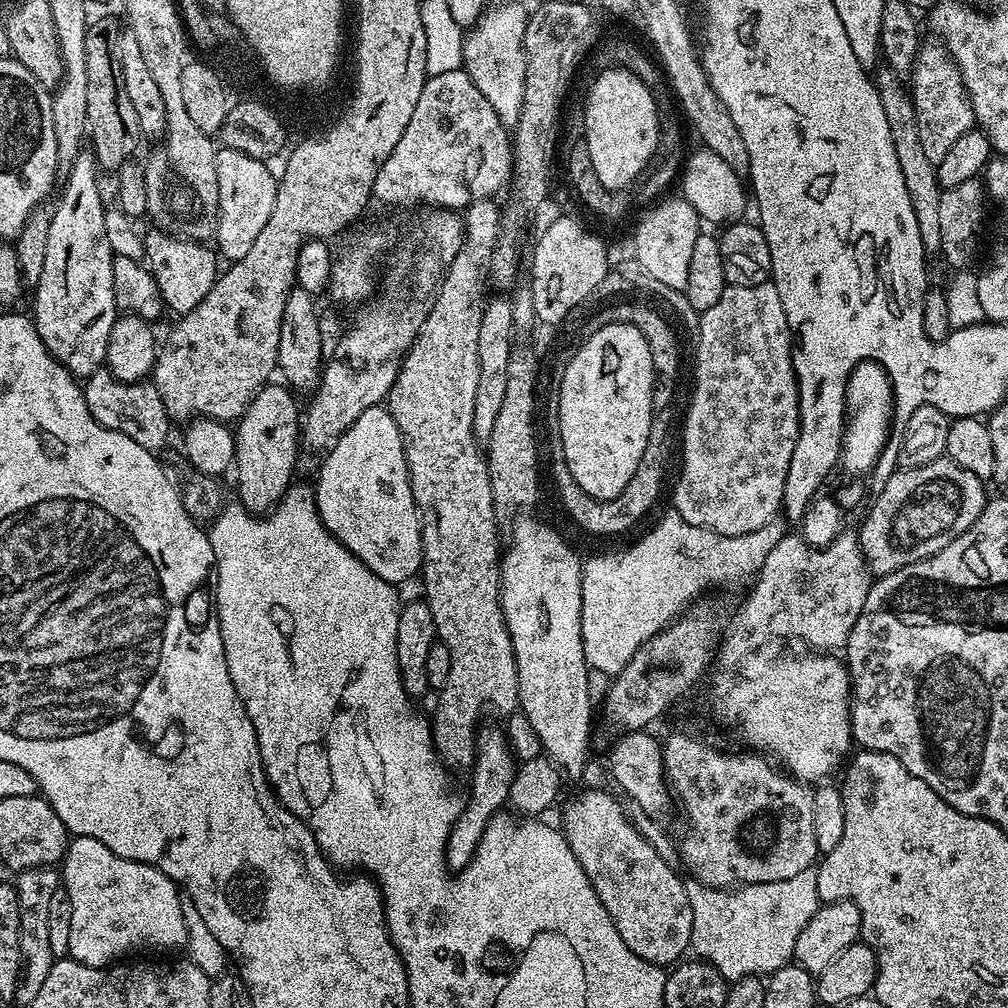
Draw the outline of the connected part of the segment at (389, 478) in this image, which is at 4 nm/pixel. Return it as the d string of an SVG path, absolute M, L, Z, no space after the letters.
M377 406L363 412L347 432L343 432L336 443L331 445L324 458L320 477L314 480L314 491L316 509L326 530L330 530L334 538L338 538L342 546L346 546L346 550L354 553L366 567L374 570L374 574L378 574L378 578L382 578L387 584L400 586L403 580L410 579L415 572L417 575L424 562L420 513L416 511L408 477L404 439L387 407Z

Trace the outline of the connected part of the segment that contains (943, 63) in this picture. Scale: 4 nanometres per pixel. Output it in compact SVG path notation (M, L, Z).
M921 43L916 64L910 73L910 93L914 102L914 114L918 118L918 135L922 151L932 164L938 165L950 151L950 146L962 138L962 134L973 131L976 115L970 106L956 64L943 47Z

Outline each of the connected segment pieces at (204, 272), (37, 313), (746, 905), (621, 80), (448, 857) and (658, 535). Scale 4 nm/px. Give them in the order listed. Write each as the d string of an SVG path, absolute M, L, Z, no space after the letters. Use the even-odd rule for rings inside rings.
M145 231L142 236L146 267L152 273L160 297L164 299L165 309L169 313L176 312L177 317L185 316L202 302L202 298L206 298L206 294L210 294L218 275L217 253L207 243L185 240L173 236L170 232L151 231L148 233Z
M81 150L74 158L74 166L62 180L64 193L60 196L56 208L51 209L50 238L46 242L46 259L42 265L42 278L34 286L36 301L30 309L34 323L42 342L73 376L87 378L93 376L104 364L106 342L110 342L110 329L118 315L114 298L114 255L110 241L106 238L104 211L106 202L100 197L100 184L96 181L98 165L96 156L90 150Z
M815 867L799 871L791 878L782 878L782 882L746 884L735 890L710 888L692 878L685 883L684 889L690 898L690 914L694 914L691 951L699 959L715 966L728 982L735 982L747 976L764 978L776 972L783 964L789 963L793 959L792 951L798 942L798 934L821 903Z
M624 67L601 68L595 73L592 85L588 84L584 98L585 120L582 127L582 139L589 144L590 159L599 181L612 193L624 190L631 180L645 175L645 168L654 160L662 144L662 127L660 128L660 112L656 109L658 103L644 84L643 75L636 75Z
M481 727L476 733L476 758L470 765L472 771L472 793L466 796L464 809L448 835L444 860L449 869L459 870L472 860L473 854L478 850L478 842L486 830L488 821L501 811L500 807L508 804L510 786L516 777L518 761L512 751L512 745L503 727Z
M668 510L637 544L621 552L604 552L601 556L585 559L582 564L582 650L589 669L593 673L605 672L608 678L615 678L647 640L668 627L701 594L711 593L708 592L711 588L728 588L743 580L751 581L759 572L762 562L766 562L770 550L774 550L774 546L778 546L785 536L783 523L783 519L777 518L766 522L762 530L727 536L702 526L690 526L686 518L679 516L675 510Z

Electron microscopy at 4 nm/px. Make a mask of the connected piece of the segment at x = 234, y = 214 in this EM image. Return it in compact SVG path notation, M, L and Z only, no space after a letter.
M221 147L216 153L218 218L214 244L219 255L223 259L225 256L225 261L246 258L250 246L254 246L254 238L258 238L262 226L266 226L266 218L270 218L270 210L274 210L278 180L274 172L272 176L268 167L265 161L250 158L233 148Z

